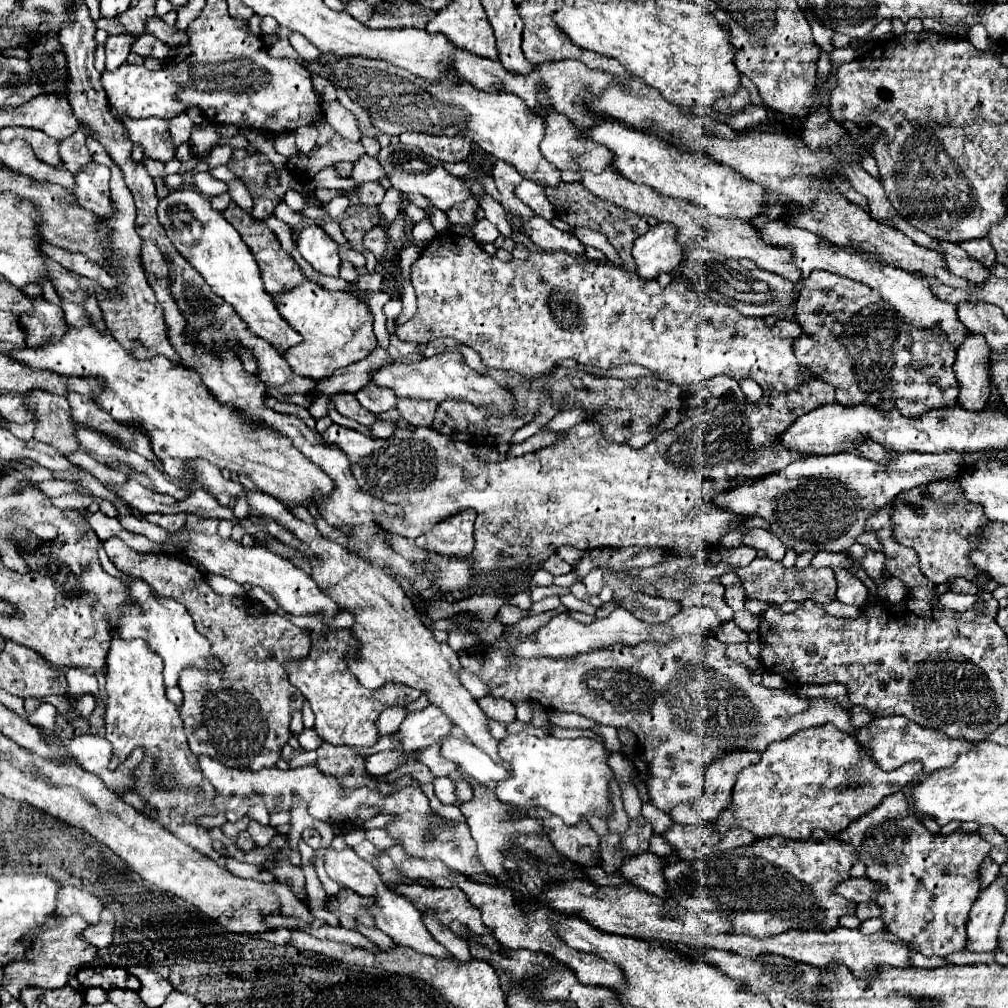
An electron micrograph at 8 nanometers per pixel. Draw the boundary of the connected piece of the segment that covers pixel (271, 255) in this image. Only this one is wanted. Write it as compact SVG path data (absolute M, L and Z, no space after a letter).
M234 201L222 211L222 215L224 215L224 219L240 233L242 241L248 245L248 249L250 249L252 255L256 257L256 261L258 261L258 265L260 265L260 269L262 269L262 279L264 279L266 291L268 291L270 295L278 295L280 291L294 289L294 285L302 285L302 281L306 281L306 275L302 273L300 265L298 265L286 251L282 251L278 237L274 235L274 231L272 231L268 225L264 225L264 223L258 221L258 219L254 219L248 211L244 211L242 207L238 207Z

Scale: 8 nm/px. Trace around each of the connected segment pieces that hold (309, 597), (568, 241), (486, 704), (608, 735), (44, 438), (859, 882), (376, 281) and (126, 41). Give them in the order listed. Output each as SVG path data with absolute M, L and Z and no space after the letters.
M186 529L186 533L190 535L190 543L186 545L186 555L202 563L208 569L208 573L234 579L236 583L250 583L250 585L262 587L290 615L320 615L324 619L332 619L340 613L340 607L334 605L334 601L330 601L330 597L326 597L322 589L318 589L312 577L296 569L290 561L270 553L266 547L260 547L260 545L244 547L234 543L232 539L224 541L218 535L206 535L198 531L190 531L190 529Z
M534 215L530 221L522 223L522 229L524 229L524 233L528 233L532 243L536 243L538 247L542 247L546 251L566 251L566 253L574 253L574 255L584 255L584 245L574 235L552 227L546 219L542 219L538 215Z
M482 697L482 699L478 699L478 705L480 705L480 709L490 717L490 719L494 719L494 721L498 721L498 723L504 723L504 725L508 725L508 723L512 723L514 719L516 719L516 707L514 707L514 703L512 701L508 701L508 699L496 699L496 697Z
M594 727L592 731L604 739L604 745L606 745L608 751L614 751L614 753L624 755L624 751L622 751L622 743L620 743L618 733L616 733L614 727Z
M32 391L26 401L37 418L34 439L52 445L60 455L78 451L78 441L74 441L74 425L70 415L70 403L66 397Z
M860 877L860 879L848 879L848 881L842 881L838 887L834 887L834 893L842 895L844 899L854 901L854 903L874 901L876 891L878 891L878 889L874 889L874 883L868 881L866 877Z
M372 273L372 275L362 275L358 283L354 283L360 291L386 291L383 275L381 273Z
M116 35L116 37L108 37L106 41L106 69L118 69L118 65L122 65L130 53L130 47L134 43L134 37L126 37L126 35Z

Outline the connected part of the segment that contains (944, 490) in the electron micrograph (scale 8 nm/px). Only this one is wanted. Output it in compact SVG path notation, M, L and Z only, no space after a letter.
M934 481L914 487L900 493L892 505L892 521L896 523L894 535L902 545L912 547L918 553L920 571L930 581L936 585L956 577L974 581L980 575L970 561L970 549L978 545L978 533L982 533L982 525L986 525L988 519L980 505L970 505L970 501L962 497L962 489L958 489L954 481Z

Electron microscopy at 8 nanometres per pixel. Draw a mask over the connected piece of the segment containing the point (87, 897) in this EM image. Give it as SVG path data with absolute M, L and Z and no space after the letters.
M62 887L58 891L54 915L58 915L58 917L80 915L86 923L96 923L102 907L104 907L102 901L86 891L80 891L76 887Z

